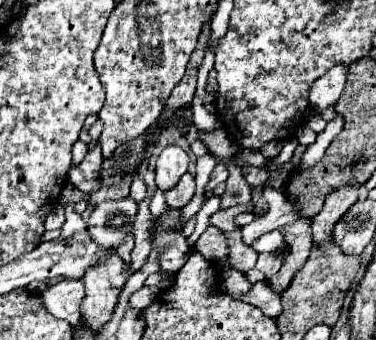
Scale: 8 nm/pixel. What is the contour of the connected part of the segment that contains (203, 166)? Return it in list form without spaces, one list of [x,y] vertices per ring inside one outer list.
[[[207,151],[205,155],[197,157],[197,171],[199,171],[199,177],[197,177],[197,189],[195,189],[195,195],[201,195],[209,183],[209,177],[211,177],[211,171],[215,169],[217,165],[217,159],[211,151]]]

